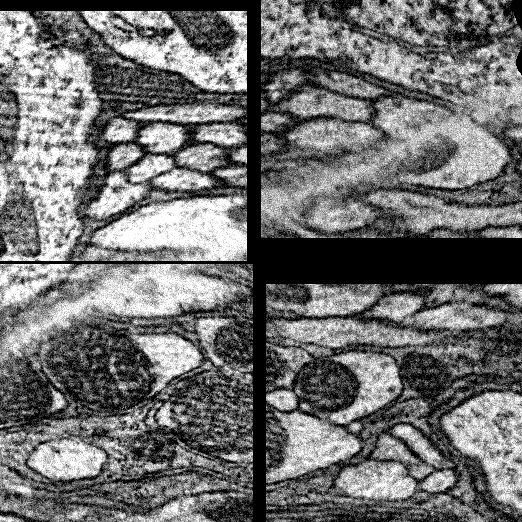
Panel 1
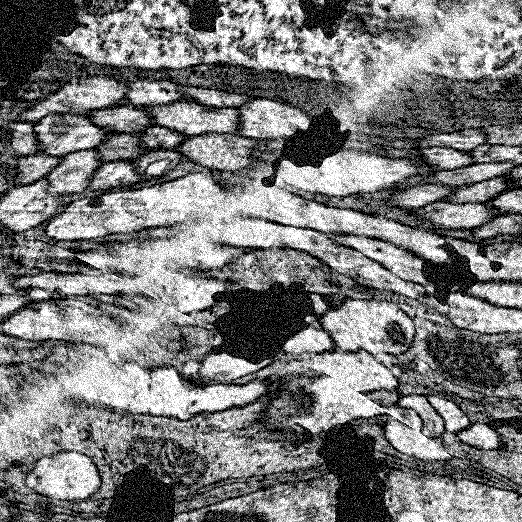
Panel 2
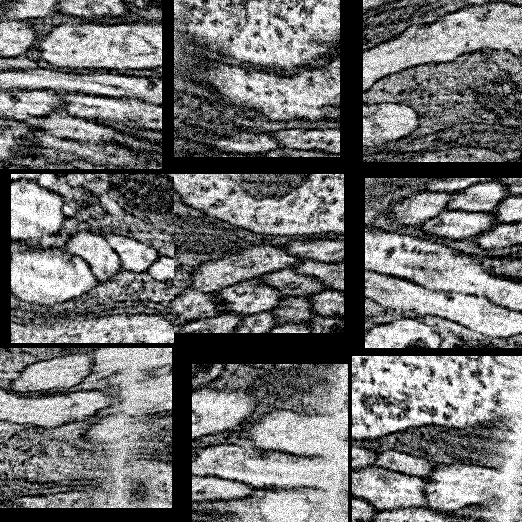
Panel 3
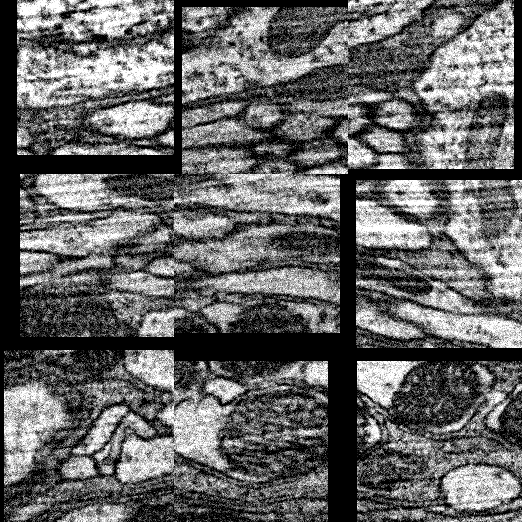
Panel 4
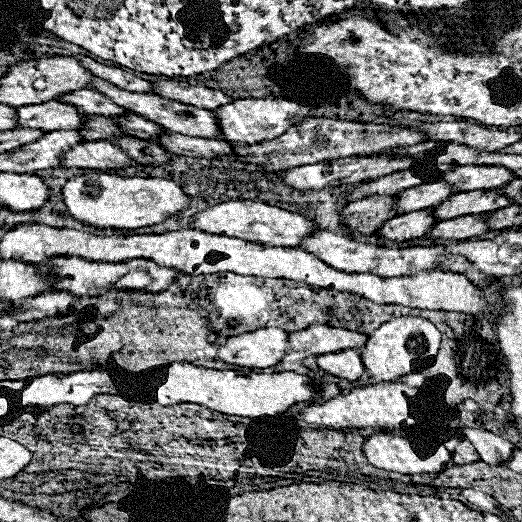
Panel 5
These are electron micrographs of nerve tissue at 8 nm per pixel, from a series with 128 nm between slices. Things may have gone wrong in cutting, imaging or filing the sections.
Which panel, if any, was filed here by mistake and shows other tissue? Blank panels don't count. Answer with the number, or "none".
none

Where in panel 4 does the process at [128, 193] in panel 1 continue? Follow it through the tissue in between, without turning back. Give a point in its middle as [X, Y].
[411, 190]

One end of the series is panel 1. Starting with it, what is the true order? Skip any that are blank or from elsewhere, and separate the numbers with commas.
1, 4, 2, 3, 5

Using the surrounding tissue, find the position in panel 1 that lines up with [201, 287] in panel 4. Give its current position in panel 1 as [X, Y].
[319, 336]

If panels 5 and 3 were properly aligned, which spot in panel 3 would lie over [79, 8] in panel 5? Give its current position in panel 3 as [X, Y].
[248, 200]

